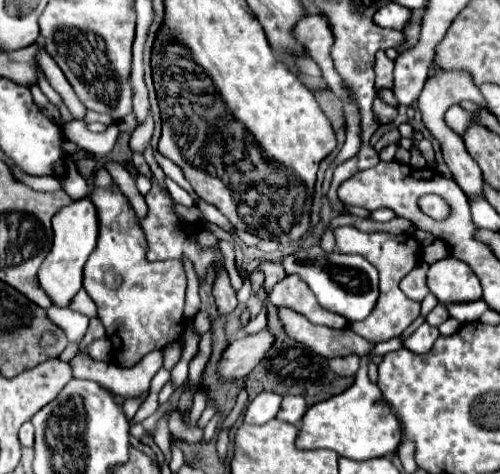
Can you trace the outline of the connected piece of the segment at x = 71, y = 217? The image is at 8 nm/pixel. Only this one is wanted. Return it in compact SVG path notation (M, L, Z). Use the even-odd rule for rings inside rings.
M89 197L73 201L71 205L63 207L59 211L59 215L53 217L53 233L55 233L53 247L51 247L49 255L45 257L45 261L41 263L39 275L37 275L39 285L53 299L53 305L63 307L63 309L71 307L73 297L81 289L83 265L97 245L97 231L99 231L97 213L95 213L95 205L91 203Z

